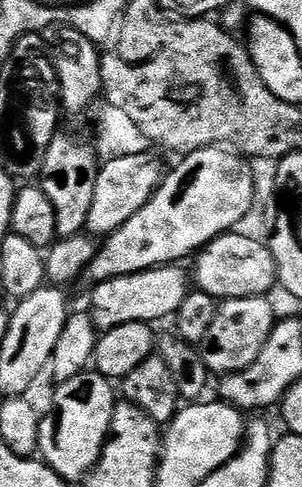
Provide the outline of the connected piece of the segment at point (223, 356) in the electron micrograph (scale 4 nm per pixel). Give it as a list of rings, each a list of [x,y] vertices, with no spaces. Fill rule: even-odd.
[[[263,295],[223,300],[216,308],[214,325],[206,332],[206,337],[198,345],[202,361],[213,376],[223,377],[246,369],[258,361],[262,345],[276,328],[278,315],[272,312],[271,298]]]

